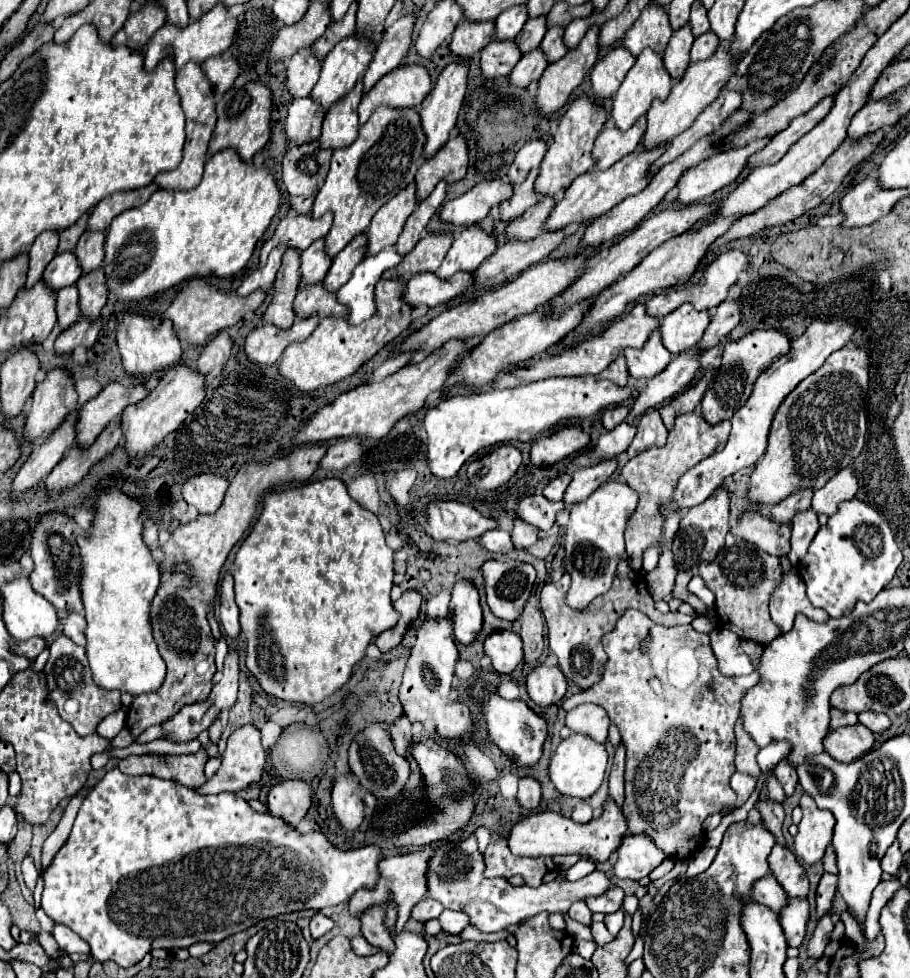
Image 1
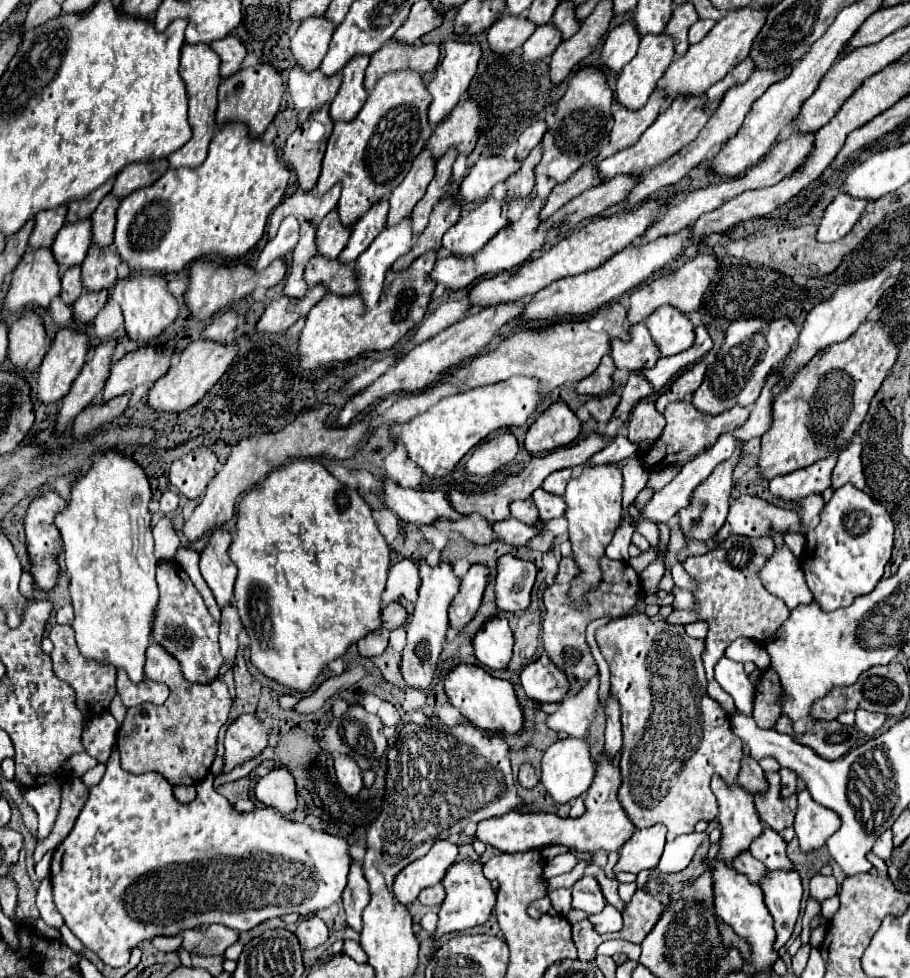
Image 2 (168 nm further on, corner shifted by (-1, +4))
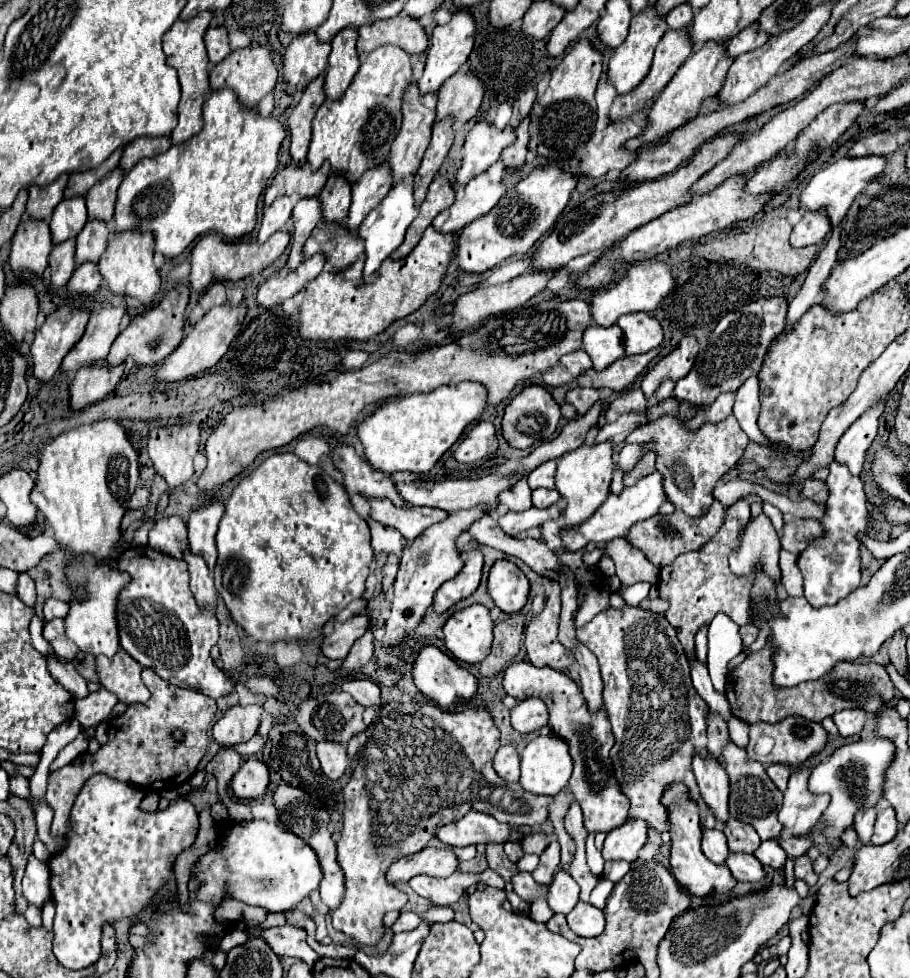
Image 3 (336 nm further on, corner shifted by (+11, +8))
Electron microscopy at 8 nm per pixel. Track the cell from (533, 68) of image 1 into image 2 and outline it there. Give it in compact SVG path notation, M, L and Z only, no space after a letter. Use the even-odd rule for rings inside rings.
M553 22L541 24L535 28L535 32L529 36L529 40L523 44L523 58L527 62L543 60L549 54L555 52L555 48L561 44L561 32Z

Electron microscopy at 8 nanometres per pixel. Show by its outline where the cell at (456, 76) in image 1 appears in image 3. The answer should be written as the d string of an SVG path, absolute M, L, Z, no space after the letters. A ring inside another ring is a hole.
M459 10L451 16L451 20L445 26L435 26L433 36L431 36L431 46L427 50L427 62L425 62L425 72L419 78L417 86L421 94L427 92L439 92L445 80L449 80L469 58L475 42L475 22L467 10Z

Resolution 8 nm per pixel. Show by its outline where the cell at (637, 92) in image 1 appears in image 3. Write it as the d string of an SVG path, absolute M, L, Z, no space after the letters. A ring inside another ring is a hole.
M649 8L647 12L643 12L641 16L635 16L631 20L631 28L629 28L629 36L627 40L615 48L611 60L609 60L609 68L607 68L607 76L609 82L617 88L619 94L627 94L633 88L637 88L641 84L641 80L649 74L651 70L651 62L653 62L653 50L657 46L657 42L661 40L661 36L665 34L667 24L665 20L661 20L655 12L655 8Z

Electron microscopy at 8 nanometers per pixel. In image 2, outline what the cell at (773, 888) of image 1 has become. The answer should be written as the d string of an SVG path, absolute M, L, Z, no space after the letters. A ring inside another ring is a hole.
M741 852L741 856L735 856L735 860L733 860L731 866L733 866L737 872L745 874L753 884L759 884L759 880L761 880L763 874L767 872L767 868L765 868L759 860L755 860L749 852Z

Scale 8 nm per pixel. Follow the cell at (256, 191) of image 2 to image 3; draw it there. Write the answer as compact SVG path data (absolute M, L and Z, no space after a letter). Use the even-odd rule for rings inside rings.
M217 90L207 96L203 106L205 126L195 136L179 146L171 146L165 154L145 158L131 172L125 174L115 202L113 232L121 234L137 230L141 234L153 232L155 252L165 258L175 258L187 250L187 246L209 232L217 232L223 240L239 240L249 234L257 224L257 202L267 188L269 178L277 170L277 152L285 138L285 128L275 118L263 118L255 110L247 110L239 104L231 90Z

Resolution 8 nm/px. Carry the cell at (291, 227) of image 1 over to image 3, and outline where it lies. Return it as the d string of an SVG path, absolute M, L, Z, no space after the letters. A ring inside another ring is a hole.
M307 164L305 166L287 166L287 168L279 170L277 176L273 178L271 186L265 190L263 208L269 208L269 204L273 204L281 196L293 196L293 194L297 194L299 198L317 196L317 192L321 192L321 188L325 186L329 174L331 174L329 164L323 164L317 172L311 172L311 168Z

